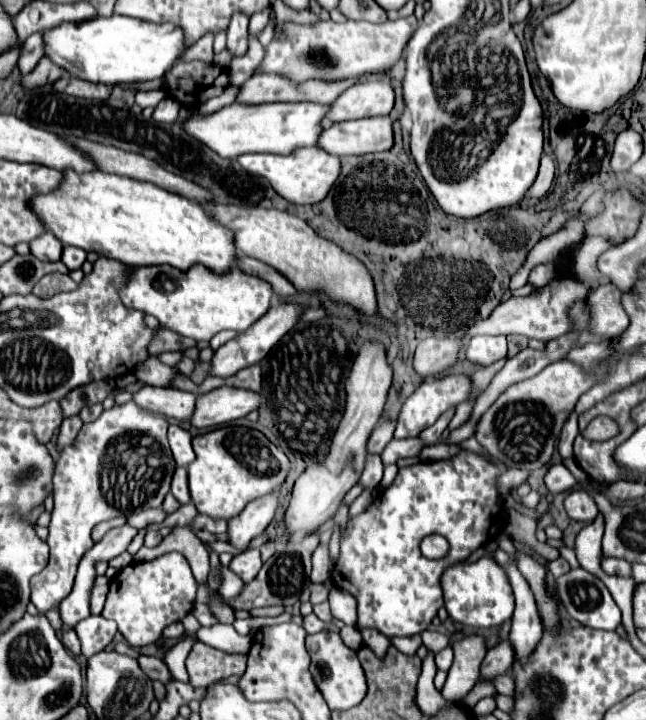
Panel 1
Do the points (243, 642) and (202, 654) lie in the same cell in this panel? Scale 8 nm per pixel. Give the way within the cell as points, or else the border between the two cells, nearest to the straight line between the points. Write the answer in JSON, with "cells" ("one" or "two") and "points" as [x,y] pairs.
{"cells":"two","points":[[198,640],[211,647],[215,647],[215,649],[225,651],[225,653],[247,654]]}

